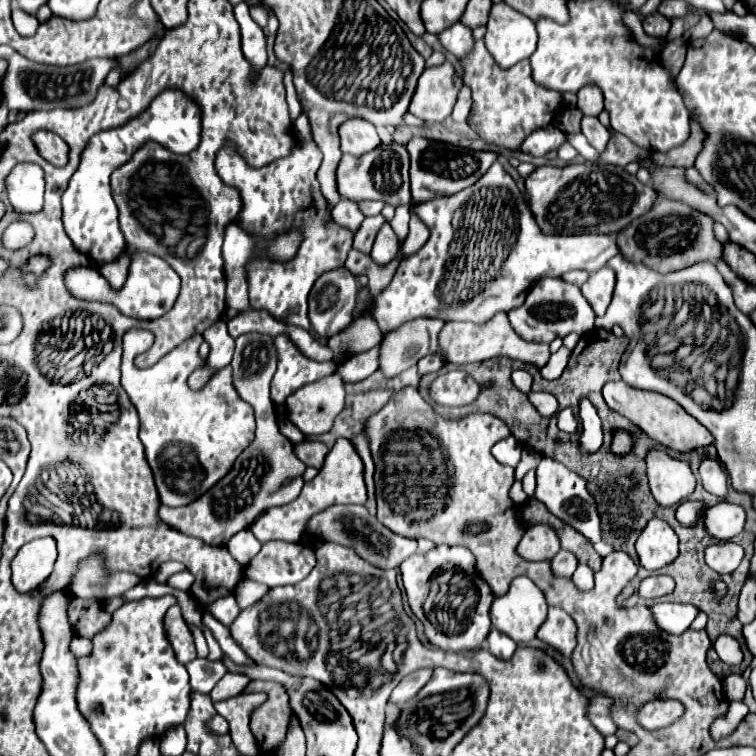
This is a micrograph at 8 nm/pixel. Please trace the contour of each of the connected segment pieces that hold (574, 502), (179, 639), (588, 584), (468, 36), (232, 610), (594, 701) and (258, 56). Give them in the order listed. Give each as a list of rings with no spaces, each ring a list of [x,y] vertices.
[[[544,457],[536,469],[536,484],[536,499],[540,503],[544,503],[552,515],[562,519],[572,529],[576,529],[590,543],[600,541],[600,517],[596,511],[596,501],[586,491],[586,483],[578,473],[570,471],[568,467],[564,467],[562,463],[558,463],[554,459]]]
[[[172,605],[168,611],[166,611],[166,617],[164,617],[164,629],[166,629],[166,637],[176,653],[176,659],[180,663],[188,663],[192,659],[196,659],[196,647],[194,647],[194,641],[192,641],[192,633],[188,633],[188,627],[182,619],[182,611],[178,605]]]
[[[578,565],[578,569],[576,569],[574,575],[572,575],[572,581],[574,581],[574,585],[576,585],[578,589],[588,591],[588,589],[592,589],[592,585],[594,585],[594,571],[588,569],[588,565]]]
[[[461,22],[455,23],[452,27],[444,30],[438,35],[442,47],[450,51],[458,61],[462,61],[472,49],[474,49],[474,37],[472,29],[464,26]]]
[[[234,597],[218,599],[210,609],[212,609],[212,615],[214,615],[220,623],[224,623],[226,627],[228,627],[228,625],[238,617],[238,613],[240,613],[240,607],[238,607],[238,603],[236,603]]]
[[[592,695],[592,699],[588,699],[586,705],[586,715],[592,721],[592,725],[604,736],[613,735],[617,731],[617,726],[612,723],[612,719],[608,717],[608,697],[600,697],[600,695]]]
[[[242,1],[234,7],[236,21],[242,33],[242,51],[253,71],[258,71],[266,65],[266,39],[260,25],[250,17],[248,5]]]

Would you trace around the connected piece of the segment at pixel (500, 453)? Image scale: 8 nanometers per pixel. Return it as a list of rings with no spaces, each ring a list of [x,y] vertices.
[[[512,435],[492,447],[492,455],[496,457],[496,461],[502,465],[510,465],[510,467],[516,467],[518,459],[521,458],[521,452],[522,447]]]

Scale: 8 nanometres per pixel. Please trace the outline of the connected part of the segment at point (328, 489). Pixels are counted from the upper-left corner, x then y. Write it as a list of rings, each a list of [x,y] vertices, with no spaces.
[[[340,437],[334,443],[330,453],[326,455],[326,461],[320,468],[320,473],[312,481],[304,483],[300,495],[295,500],[274,507],[274,511],[268,509],[258,521],[254,522],[250,529],[252,529],[252,533],[256,533],[256,537],[262,543],[268,539],[284,539],[284,541],[302,539],[304,537],[304,525],[306,525],[308,517],[312,517],[312,513],[319,513],[334,503],[358,503],[358,505],[366,503],[364,465],[362,465],[362,459],[356,453],[354,445],[344,437]]]

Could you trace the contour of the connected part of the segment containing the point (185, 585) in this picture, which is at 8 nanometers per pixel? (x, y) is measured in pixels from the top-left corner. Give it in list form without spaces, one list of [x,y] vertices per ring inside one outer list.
[[[180,571],[180,573],[174,573],[174,575],[168,579],[168,585],[174,587],[174,589],[188,591],[190,585],[192,585],[192,581],[194,581],[192,573],[188,573],[188,571]]]

